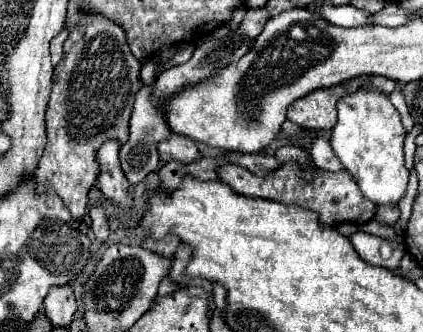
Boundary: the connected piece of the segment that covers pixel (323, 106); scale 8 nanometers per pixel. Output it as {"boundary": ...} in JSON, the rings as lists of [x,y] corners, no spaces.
{"boundary":[[[353,78],[331,88],[313,90],[289,106],[287,120],[309,130],[331,130],[335,126],[335,102],[357,88],[367,88],[367,84],[359,84],[359,78]]]}

